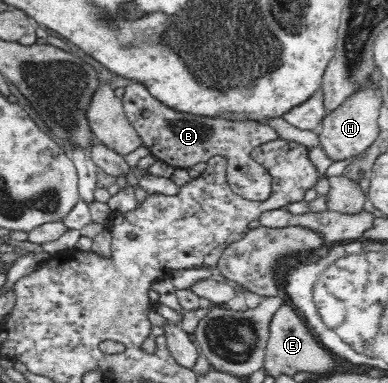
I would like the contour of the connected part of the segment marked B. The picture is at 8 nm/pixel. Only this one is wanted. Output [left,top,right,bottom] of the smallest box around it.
[122,81,280,202]

